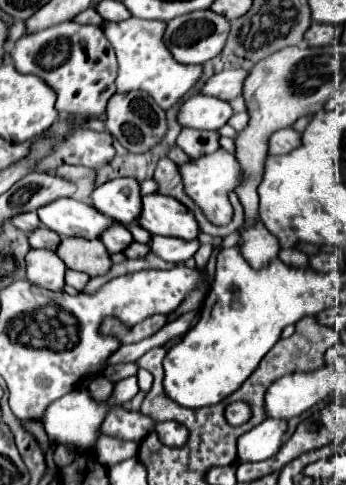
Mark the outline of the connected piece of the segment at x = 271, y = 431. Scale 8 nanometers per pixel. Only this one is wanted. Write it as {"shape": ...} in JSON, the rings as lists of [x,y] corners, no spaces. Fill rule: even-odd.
{"shape":[[[264,420],[238,440],[238,462],[260,462],[274,456],[286,434],[286,420]]]}

